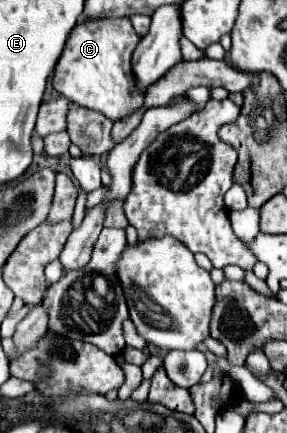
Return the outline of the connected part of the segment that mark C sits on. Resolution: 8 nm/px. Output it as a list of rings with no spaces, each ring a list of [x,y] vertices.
[[[103,18],[103,22],[81,22],[71,30],[63,54],[55,66],[55,74],[53,74],[55,90],[83,108],[105,114],[113,122],[129,116],[131,112],[139,110],[145,104],[145,90],[137,86],[135,74],[131,70],[131,54],[139,40],[141,36],[133,30],[129,18]]]

